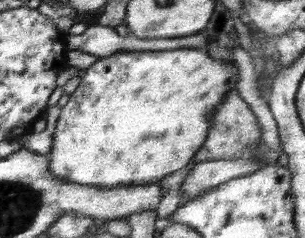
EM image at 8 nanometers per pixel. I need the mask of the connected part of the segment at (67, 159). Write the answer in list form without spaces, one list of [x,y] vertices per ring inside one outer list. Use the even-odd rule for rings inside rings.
[[[204,48],[167,51],[121,51],[101,57],[85,69],[79,87],[61,108],[55,145],[48,155],[57,178],[79,185],[114,188],[159,183],[165,176],[193,162],[210,134],[215,112],[230,90],[237,88],[239,68],[211,59]]]

